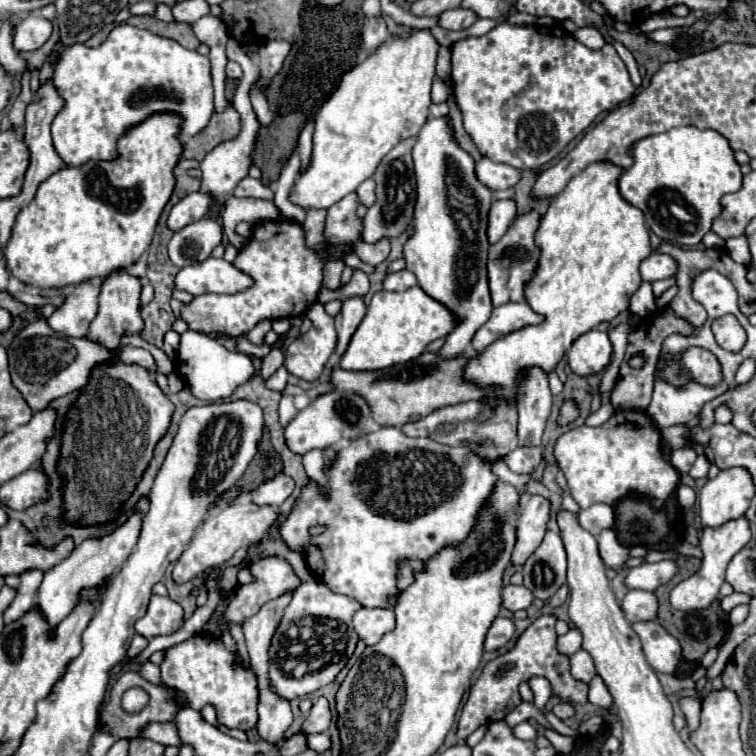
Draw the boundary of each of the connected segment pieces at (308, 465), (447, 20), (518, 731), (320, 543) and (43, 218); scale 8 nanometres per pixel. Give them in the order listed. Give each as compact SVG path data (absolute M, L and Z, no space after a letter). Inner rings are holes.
M307 451L303 455L303 465L305 465L305 471L311 479L319 481L326 489L326 496L328 497L328 479L323 473L323 467L325 467L325 461L323 461L323 451Z
M457 7L457 9L451 9L451 11L441 13L439 15L439 25L445 27L445 29L451 29L451 31L461 31L461 29L471 27L477 19L479 19L479 15L475 11Z
M525 721L525 723L519 723L517 727L513 727L513 735L517 739L531 739L533 741L537 737L537 729L529 721Z
M381 427L381 429L373 431L373 433L363 435L361 439L351 441L349 445L345 445L343 449L339 449L335 463L333 463L331 467L325 467L325 473L327 473L327 477L329 477L331 499L325 501L325 489L323 489L323 487L319 487L319 485L315 485L315 483L307 485L307 487L303 489L299 501L295 503L293 511L291 511L291 513L285 517L285 521L281 523L279 531L281 531L281 537L283 537L283 541L287 543L287 547L291 547L293 551L301 551L301 553L305 555L309 569L315 573L315 577L317 577L321 583L325 583L325 585L327 585L331 591L335 591L335 593L349 595L349 597L357 599L363 607L391 607L391 605L387 603L387 597L389 597L391 593L397 593L397 587L395 587L395 585L397 585L397 581L395 581L395 571L397 571L397 561L399 561L399 559L405 559L405 557L411 557L411 559L429 559L429 557L433 557L439 549L443 549L445 545L459 545L459 543L467 537L467 533L471 531L471 527L473 527L473 523L475 523L477 511L481 509L483 501L489 497L493 485L497 483L495 475L491 473L491 461L485 461L485 459L473 455L473 453L471 453L471 447L457 447L457 449L451 449L451 447L447 447L447 445L435 443L435 441L429 439L429 437L415 437L415 439L413 439L413 437L407 437L399 427ZM317 523L327 525L327 529L325 529L325 533L321 533L319 537L311 537L311 535L307 533L307 529L309 529L311 525L317 525Z
M165 111L165 115L149 115L149 119L145 119L145 123L137 123L137 127L131 127L129 131L125 131L125 135L121 135L121 139L117 141L117 159L101 161L101 163L89 161L89 163L83 163L81 167L65 167L63 165L61 171L57 171L57 175L51 175L49 179L45 179L45 183L41 183L41 187L37 189L33 203L29 203L29 207L25 207L25 211L17 213L17 223L13 225L11 239L5 247L5 263L7 263L9 273L25 285L33 285L39 289L51 289L51 287L77 285L77 283L83 283L93 277L107 277L113 269L133 265L149 249L157 221L159 221L159 217L161 217L161 213L173 193L173 169L179 163L181 151L183 151L183 143L179 139L177 131L181 131L181 119L177 119L177 115L169 115L169 111Z

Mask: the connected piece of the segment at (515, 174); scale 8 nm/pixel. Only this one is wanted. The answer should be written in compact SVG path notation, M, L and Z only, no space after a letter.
M483 157L475 167L477 179L487 185L493 191L511 189L521 181L521 171L515 167L509 167L505 163L493 163L491 159Z

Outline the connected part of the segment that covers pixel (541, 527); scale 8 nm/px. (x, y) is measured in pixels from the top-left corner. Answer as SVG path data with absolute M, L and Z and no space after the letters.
M531 495L527 501L523 501L517 525L517 543L511 559L515 565L525 563L529 555L533 555L533 551L541 545L549 517L551 517L551 503L543 495Z

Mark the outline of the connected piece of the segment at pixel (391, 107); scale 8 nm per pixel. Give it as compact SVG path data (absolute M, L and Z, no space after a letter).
M415 29L409 35L389 35L363 63L345 73L337 91L323 103L315 117L313 151L309 165L299 171L289 191L289 201L303 209L329 209L345 195L353 193L365 179L373 175L379 161L405 137L417 135L429 119L431 85L435 77L439 43L429 29Z

